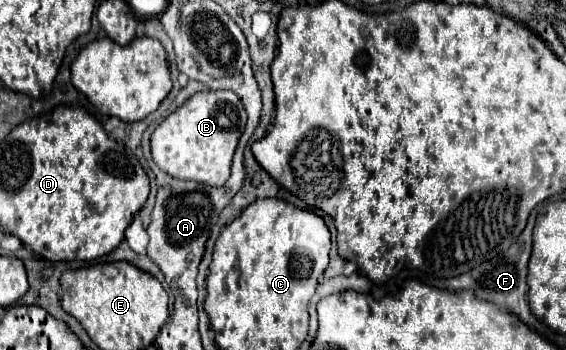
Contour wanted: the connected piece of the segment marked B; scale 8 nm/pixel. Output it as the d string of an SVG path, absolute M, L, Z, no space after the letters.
M228 89L194 93L182 107L168 115L152 133L154 163L176 179L190 179L222 187L230 177L230 165L246 127L246 111L236 93Z

